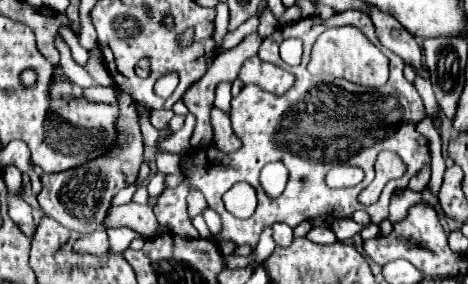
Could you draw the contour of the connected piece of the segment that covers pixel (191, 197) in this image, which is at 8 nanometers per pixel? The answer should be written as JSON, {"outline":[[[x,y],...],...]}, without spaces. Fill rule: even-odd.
{"outline":[[[190,190],[190,194],[188,194],[188,210],[190,210],[190,218],[194,218],[196,214],[200,214],[202,208],[206,208],[204,196],[200,194],[200,190]]]}

